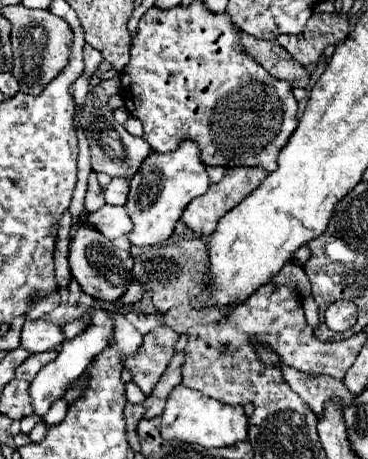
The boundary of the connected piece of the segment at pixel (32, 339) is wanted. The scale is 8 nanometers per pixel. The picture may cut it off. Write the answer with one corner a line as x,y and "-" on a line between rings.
38,319
38,321
26,321
22,329
22,347
30,353
42,353
52,351
60,343
64,343
66,337
62,329
50,321

